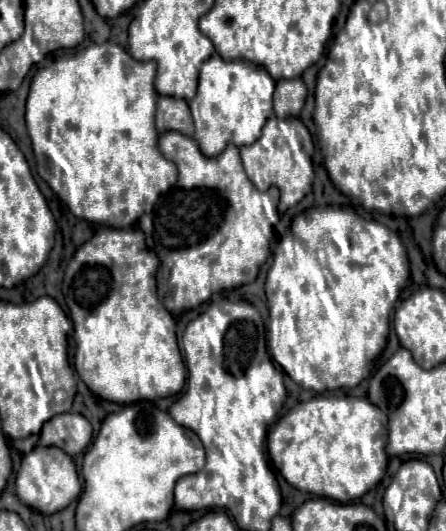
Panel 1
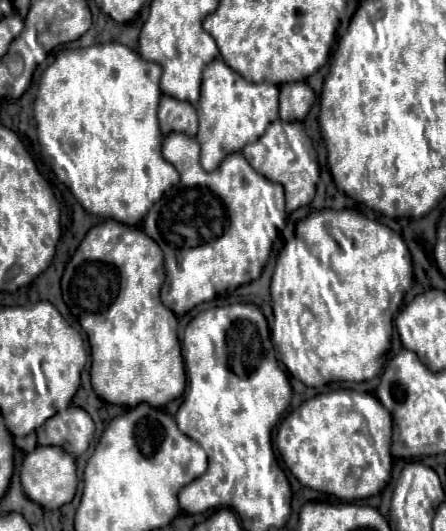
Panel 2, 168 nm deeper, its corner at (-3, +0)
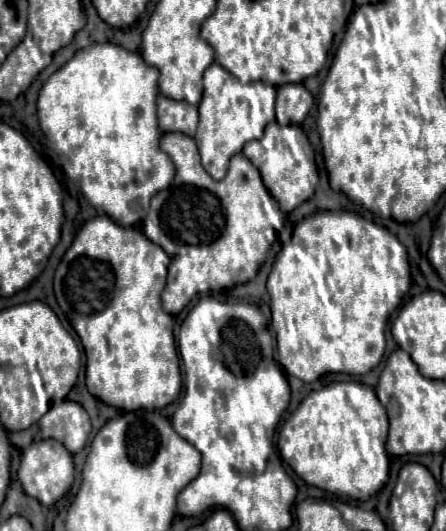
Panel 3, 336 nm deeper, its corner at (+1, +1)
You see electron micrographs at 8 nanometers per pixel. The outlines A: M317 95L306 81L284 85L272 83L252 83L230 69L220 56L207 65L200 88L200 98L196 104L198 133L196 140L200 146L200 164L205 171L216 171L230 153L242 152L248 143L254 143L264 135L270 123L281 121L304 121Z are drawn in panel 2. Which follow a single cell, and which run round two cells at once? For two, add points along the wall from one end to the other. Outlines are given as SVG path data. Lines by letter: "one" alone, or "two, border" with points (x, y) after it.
A: two, border (279, 86), (277, 108), (280, 119)

